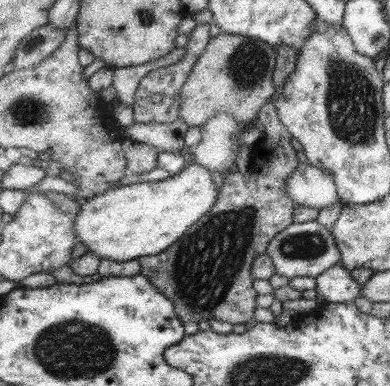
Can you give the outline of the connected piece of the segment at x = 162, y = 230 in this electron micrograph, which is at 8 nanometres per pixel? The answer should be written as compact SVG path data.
M189 162L181 172L167 179L123 185L83 200L80 202L81 209L77 211L77 219L73 223L74 235L76 241L84 245L87 252L100 259L128 262L144 256L157 255L167 250L185 230L197 222L197 219L208 213L216 201L217 193L218 189L215 188L210 173L205 168Z

